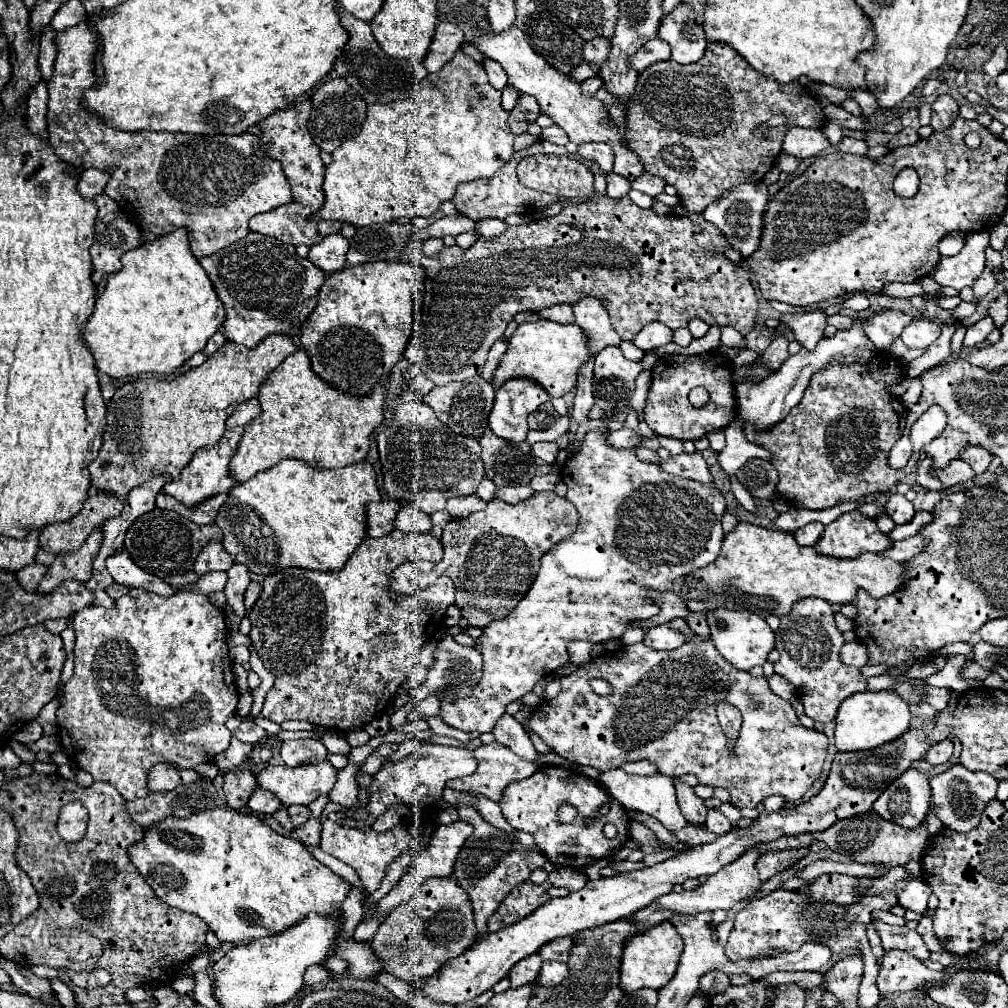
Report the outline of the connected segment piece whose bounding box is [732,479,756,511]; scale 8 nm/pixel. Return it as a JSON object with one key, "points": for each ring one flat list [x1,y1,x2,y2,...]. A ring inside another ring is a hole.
{"points":[[732,479,732,491,734,491,736,499,740,501,740,505,744,505,748,511,754,511,754,509,756,509,752,495,750,495,750,493,740,485,740,483,734,483,734,479]]}

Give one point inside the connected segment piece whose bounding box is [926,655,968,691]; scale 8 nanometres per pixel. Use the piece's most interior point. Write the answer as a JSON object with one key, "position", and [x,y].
{"position":[950,677]}

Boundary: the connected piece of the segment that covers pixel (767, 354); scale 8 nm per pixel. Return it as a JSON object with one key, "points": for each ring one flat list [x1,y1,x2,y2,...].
{"points":[[776,335,770,343,770,347,762,353,764,355,764,365,772,367,772,371,776,367,780,367,780,363,784,363,784,359,788,359,788,337,786,335]]}

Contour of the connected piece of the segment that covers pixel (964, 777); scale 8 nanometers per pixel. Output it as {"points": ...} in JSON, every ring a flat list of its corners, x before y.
{"points":[[958,763,958,769,946,769,944,773,934,775,930,779,930,787,932,787,932,809,936,817,944,823,946,829,966,833,978,825,982,809,996,795,998,781,992,779,990,773,970,771]]}

